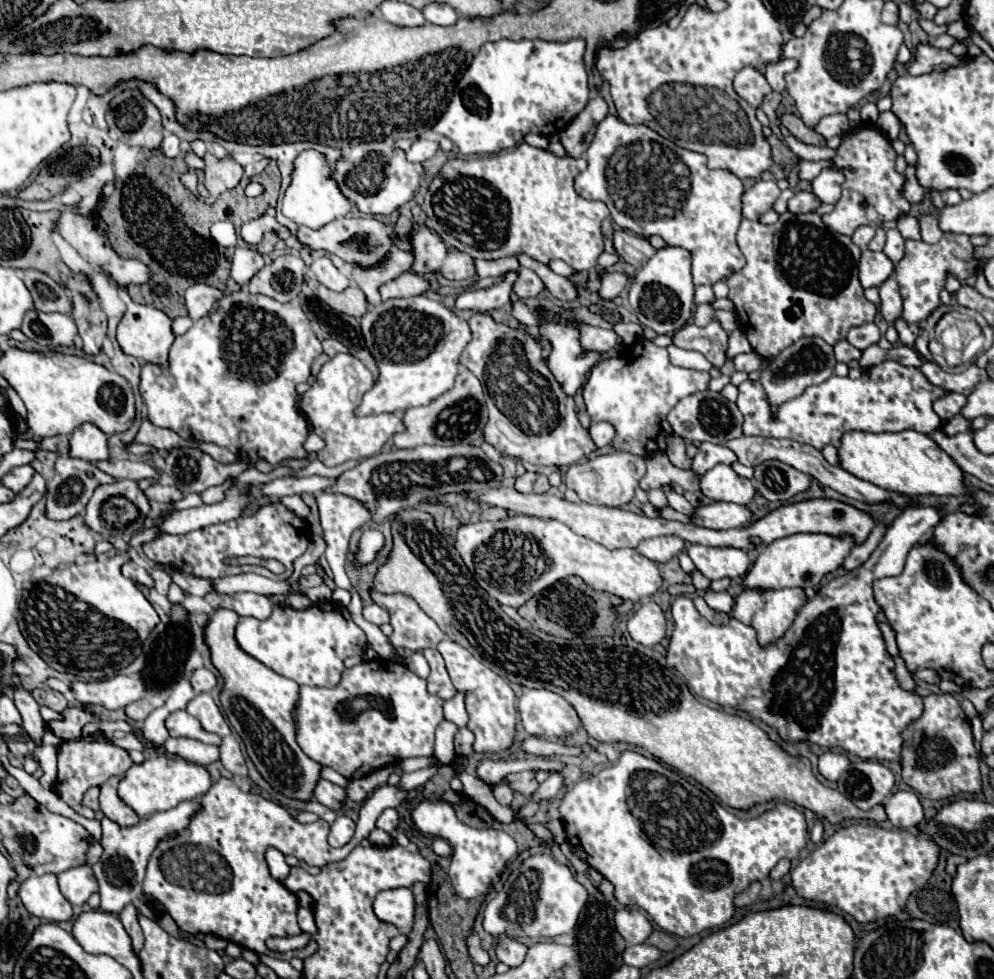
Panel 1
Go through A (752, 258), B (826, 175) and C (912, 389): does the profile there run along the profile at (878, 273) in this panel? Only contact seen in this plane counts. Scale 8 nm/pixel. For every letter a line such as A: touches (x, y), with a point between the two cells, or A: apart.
A: touches (857, 271)
B: apart
C: apart

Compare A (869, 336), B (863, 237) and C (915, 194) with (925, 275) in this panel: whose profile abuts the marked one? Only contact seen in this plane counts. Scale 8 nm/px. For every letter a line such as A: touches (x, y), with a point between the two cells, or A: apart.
A: apart
B: apart
C: apart

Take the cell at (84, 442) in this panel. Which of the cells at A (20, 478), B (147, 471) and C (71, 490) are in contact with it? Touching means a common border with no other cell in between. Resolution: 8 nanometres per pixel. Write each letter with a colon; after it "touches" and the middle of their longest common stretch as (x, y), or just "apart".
A: apart
B: touches (102, 459)
C: touches (82, 458)

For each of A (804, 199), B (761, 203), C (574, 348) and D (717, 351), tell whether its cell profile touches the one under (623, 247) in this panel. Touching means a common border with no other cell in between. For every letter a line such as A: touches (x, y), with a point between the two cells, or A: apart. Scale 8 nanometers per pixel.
A: apart
B: apart
C: apart
D: apart

